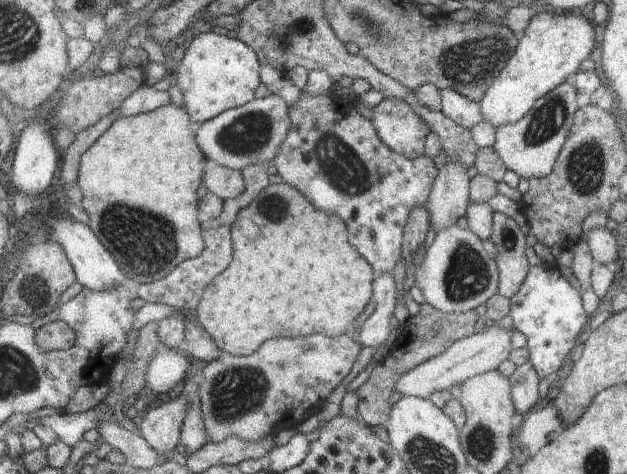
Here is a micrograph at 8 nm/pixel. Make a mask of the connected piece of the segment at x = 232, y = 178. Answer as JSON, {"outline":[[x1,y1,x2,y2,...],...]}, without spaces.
{"outline":[[210,164,203,180,207,190,225,202,238,198,245,191,246,181,243,171,230,170,219,164]]}

